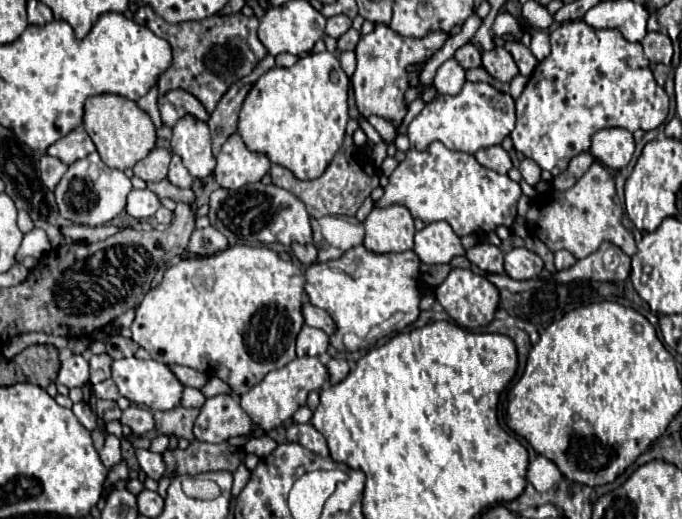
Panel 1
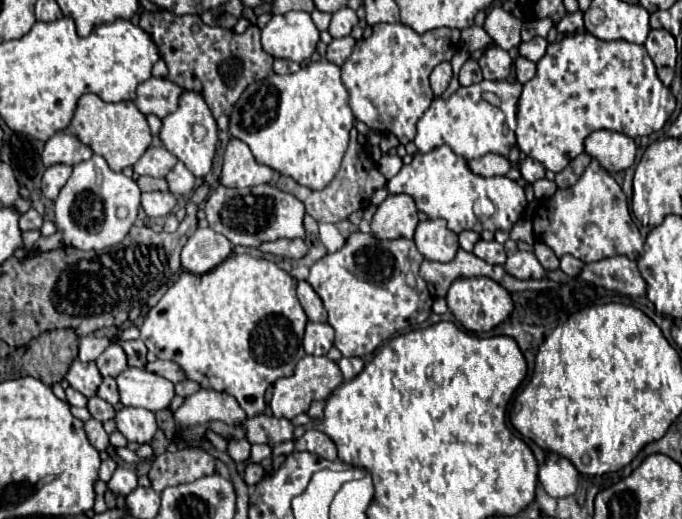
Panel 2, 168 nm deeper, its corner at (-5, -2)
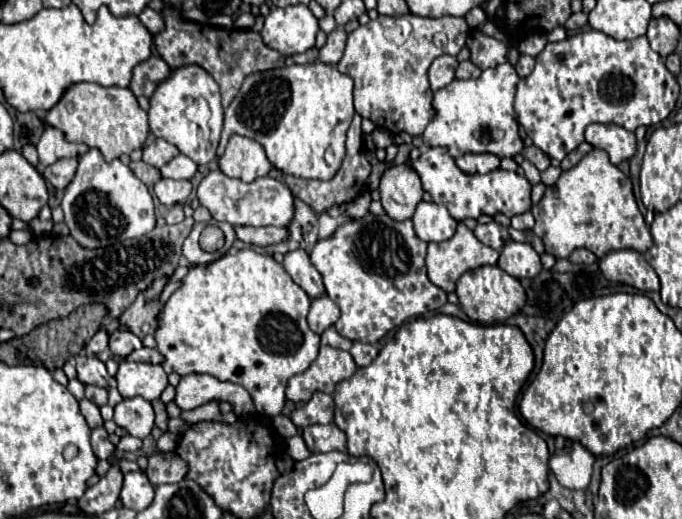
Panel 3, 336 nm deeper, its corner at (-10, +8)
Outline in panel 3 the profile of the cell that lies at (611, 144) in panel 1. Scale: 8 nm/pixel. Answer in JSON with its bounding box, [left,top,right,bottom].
[586,123,636,165]

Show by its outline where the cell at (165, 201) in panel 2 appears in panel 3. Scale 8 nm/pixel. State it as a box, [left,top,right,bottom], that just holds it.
[154,179,192,205]

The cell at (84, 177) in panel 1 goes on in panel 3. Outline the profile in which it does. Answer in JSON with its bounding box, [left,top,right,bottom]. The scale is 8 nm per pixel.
[62,149,156,249]

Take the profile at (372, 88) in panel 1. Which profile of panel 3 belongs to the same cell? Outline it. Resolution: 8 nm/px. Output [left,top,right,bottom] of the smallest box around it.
[336,13,470,137]

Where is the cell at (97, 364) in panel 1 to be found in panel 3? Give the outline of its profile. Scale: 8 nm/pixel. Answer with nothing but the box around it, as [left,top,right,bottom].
[108,329,142,359]

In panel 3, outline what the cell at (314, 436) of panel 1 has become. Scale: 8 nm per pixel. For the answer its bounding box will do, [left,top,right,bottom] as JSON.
[302,425,346,453]

